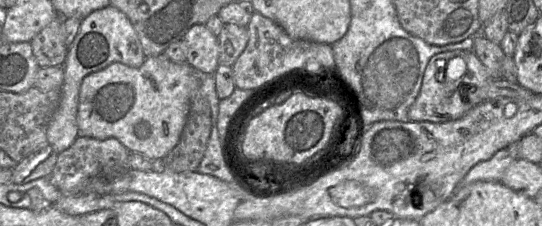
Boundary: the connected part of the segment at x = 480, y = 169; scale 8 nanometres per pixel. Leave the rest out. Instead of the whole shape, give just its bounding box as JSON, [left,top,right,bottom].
[458,142,518,187]

